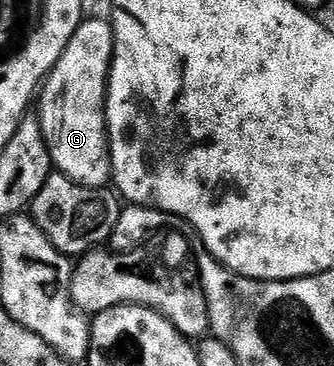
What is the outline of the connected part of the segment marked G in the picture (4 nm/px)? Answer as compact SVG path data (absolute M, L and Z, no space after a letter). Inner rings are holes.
M83 19L46 77L36 100L36 119L42 128L46 149L50 152L50 163L61 175L72 178L78 184L102 186L111 177L105 104L106 81L113 55L114 31L110 29L109 19ZM57 100L58 108L54 108Z

